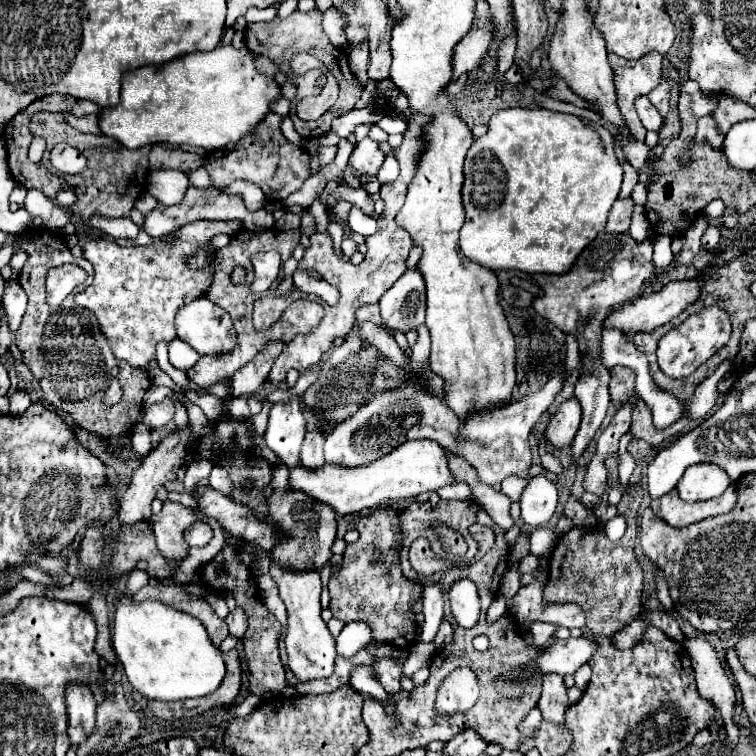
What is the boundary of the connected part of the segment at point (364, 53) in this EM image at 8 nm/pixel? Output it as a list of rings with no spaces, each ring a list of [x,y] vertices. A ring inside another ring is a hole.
[[[350,44],[348,46],[348,62],[350,62],[350,68],[358,76],[362,86],[366,86],[370,80],[366,76],[366,64],[370,64],[370,50],[366,48],[366,44]]]

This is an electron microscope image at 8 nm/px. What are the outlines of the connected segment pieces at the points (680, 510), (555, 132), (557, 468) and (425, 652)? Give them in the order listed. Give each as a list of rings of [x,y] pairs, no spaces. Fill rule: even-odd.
[[[674,488],[666,496],[652,500],[652,510],[658,518],[666,520],[670,526],[682,528],[682,526],[696,524],[696,522],[710,518],[710,516],[726,514],[734,508],[734,504],[736,504],[736,490],[734,488],[728,488],[722,496],[718,496],[714,500],[696,502],[696,504],[686,504],[684,500],[680,500],[678,490]]]
[[[508,108],[508,110],[496,112],[490,118],[488,132],[484,136],[476,138],[472,148],[466,154],[464,188],[462,188],[466,220],[464,220],[464,226],[460,230],[462,254],[468,260],[482,264],[484,268],[490,268],[492,272],[500,272],[500,270],[520,270],[526,274],[562,274],[562,272],[568,272],[574,266],[580,252],[604,230],[606,220],[608,220],[608,212],[610,212],[614,200],[618,198],[618,192],[622,186],[622,166],[616,160],[610,146],[612,146],[610,142],[608,142],[608,146],[602,142],[602,138],[598,136],[596,130],[592,130],[584,120],[580,120],[578,116],[572,116],[572,114],[560,114],[560,112],[552,112],[546,108]]]
[[[542,453],[540,454],[540,457],[541,457],[542,466],[545,469],[555,474],[561,474],[563,472],[564,468],[556,457],[551,456],[551,454],[548,453]]]
[[[416,644],[412,650],[410,650],[410,658],[404,662],[404,676],[412,676],[422,664],[426,664],[426,658],[432,656],[436,650],[434,644]]]

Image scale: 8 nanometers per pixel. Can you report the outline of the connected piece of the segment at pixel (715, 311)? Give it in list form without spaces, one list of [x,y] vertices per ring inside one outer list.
[[[718,306],[702,308],[700,312],[686,318],[680,326],[672,328],[666,336],[662,336],[658,344],[658,352],[656,352],[658,366],[670,378],[686,378],[700,364],[704,364],[714,352],[718,352],[730,340],[730,334],[732,334],[730,318],[726,316],[726,312],[722,312],[722,308]]]

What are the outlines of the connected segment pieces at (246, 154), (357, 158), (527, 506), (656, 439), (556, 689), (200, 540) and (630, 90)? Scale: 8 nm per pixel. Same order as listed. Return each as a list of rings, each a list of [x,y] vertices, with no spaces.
[[[268,114],[266,120],[258,128],[260,134],[256,140],[244,138],[234,146],[214,150],[206,158],[206,164],[204,164],[204,168],[208,170],[214,184],[218,188],[222,188],[222,186],[228,186],[236,178],[244,178],[244,180],[258,184],[264,190],[266,198],[270,198],[270,202],[280,202],[280,200],[288,198],[292,192],[300,190],[304,180],[310,176],[310,172],[308,172],[310,156],[302,150],[302,146],[294,146],[284,138],[284,134],[280,130],[280,122],[282,122],[280,116]]]
[[[368,136],[354,146],[354,152],[350,156],[350,166],[360,174],[370,174],[370,176],[376,176],[382,162],[384,162],[384,152],[380,150],[378,142]]]
[[[544,476],[528,478],[528,484],[524,486],[524,492],[520,496],[522,520],[530,528],[544,526],[554,514],[556,502],[558,502],[558,490],[554,482],[550,482]]]
[[[638,400],[636,406],[634,406],[634,412],[632,412],[632,434],[636,438],[642,438],[646,442],[650,442],[652,446],[662,446],[666,444],[668,440],[676,438],[680,434],[680,430],[684,430],[688,426],[690,418],[686,414],[682,414],[678,418],[678,422],[674,422],[670,428],[664,428],[664,430],[658,430],[654,426],[654,420],[652,420],[652,410],[646,402]]]
[[[550,674],[544,676],[544,686],[542,686],[542,696],[538,702],[538,708],[544,716],[544,720],[564,724],[564,712],[570,706],[568,702],[568,686],[564,682],[564,676]]]
[[[194,522],[188,530],[186,530],[186,542],[190,546],[206,546],[212,540],[212,528],[206,522]]]
[[[608,56],[614,70],[614,84],[618,92],[618,106],[634,138],[644,140],[646,128],[642,126],[636,110],[634,98],[650,94],[662,78],[662,56],[642,56],[638,60],[626,60],[620,56]]]

